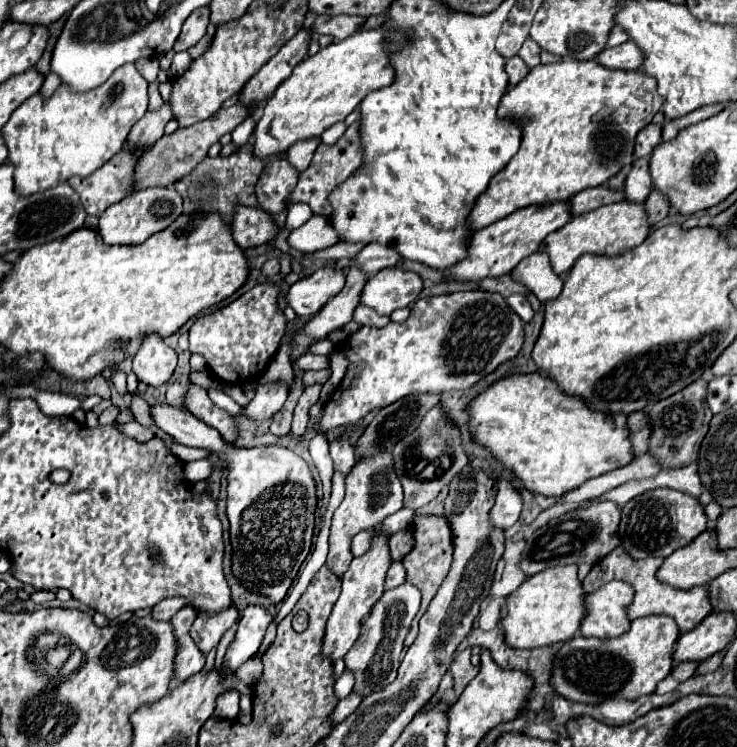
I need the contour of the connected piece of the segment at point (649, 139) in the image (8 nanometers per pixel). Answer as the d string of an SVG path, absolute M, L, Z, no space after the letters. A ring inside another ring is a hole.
M648 124L646 128L642 128L636 136L636 148L634 148L634 156L642 158L642 156L650 156L652 148L656 144L660 144L662 140L662 124Z

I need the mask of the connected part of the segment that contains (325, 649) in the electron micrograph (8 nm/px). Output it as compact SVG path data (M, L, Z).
M376 526L374 530L376 530L376 538L372 542L372 548L364 556L354 558L350 568L342 576L342 594L340 594L338 602L334 604L334 610L332 610L328 626L326 626L326 634L324 634L324 640L322 640L320 654L322 654L322 658L328 656L332 662L336 662L338 658L344 658L344 654L354 646L354 642L360 636L362 618L372 610L372 606L382 596L384 576L390 568L392 556L390 556L390 550L388 550L388 536L380 530L380 526Z

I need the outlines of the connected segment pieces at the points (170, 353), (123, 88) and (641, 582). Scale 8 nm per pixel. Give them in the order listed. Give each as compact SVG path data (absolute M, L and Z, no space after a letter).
M148 336L134 356L134 374L140 382L162 386L170 380L176 368L176 352L158 336Z
M126 64L118 68L106 84L98 86L98 90L88 90L86 94L70 92L68 86L60 84L48 102L42 100L40 94L24 100L10 116L4 128L4 142L8 148L8 162L14 166L14 190L18 196L38 194L56 186L58 182L66 182L72 176L90 176L94 170L104 166L114 154L118 154L126 142L126 136L136 120L140 120L148 108L148 82L136 70L134 64Z
M616 546L610 554L606 554L606 558L594 564L590 574L584 578L582 586L584 586L584 592L592 592L612 580L630 582L630 586L634 586L634 600L626 610L630 620L640 618L640 616L650 616L650 614L658 614L658 616L664 614L676 620L680 632L688 632L694 626L698 626L706 618L706 614L710 614L712 610L710 600L708 600L708 590L704 586L694 586L692 590L676 590L668 584L658 582L654 578L654 572L658 570L660 564L662 564L662 558L646 558L646 562L634 562L624 550L620 550L620 546Z

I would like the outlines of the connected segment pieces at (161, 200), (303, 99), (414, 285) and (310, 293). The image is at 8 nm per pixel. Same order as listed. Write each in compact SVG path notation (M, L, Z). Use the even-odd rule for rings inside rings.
M146 188L112 204L100 216L98 232L106 244L142 244L154 232L162 232L182 214L182 196L174 188Z
M382 30L354 32L350 38L334 42L302 60L292 76L266 100L264 114L254 128L254 158L266 160L286 152L300 140L322 136L332 124L342 122L368 92L388 86L394 80L394 70L382 50L382 38Z
M386 268L368 278L360 304L372 308L382 316L390 316L396 308L406 308L422 292L422 278L416 272L402 268Z
M324 266L312 276L306 276L294 282L284 300L286 304L300 316L314 316L334 294L344 288L346 276L344 272L334 272L334 266Z

